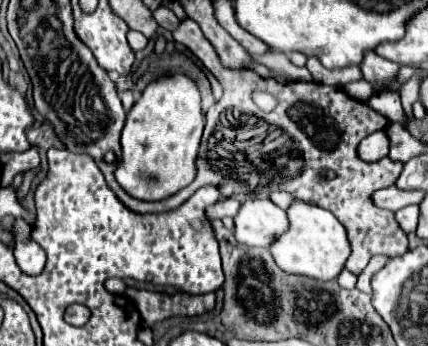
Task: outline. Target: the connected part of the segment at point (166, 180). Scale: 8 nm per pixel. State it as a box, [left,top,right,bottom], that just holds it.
[115,74,205,200]

